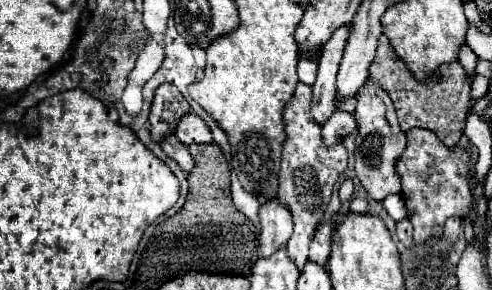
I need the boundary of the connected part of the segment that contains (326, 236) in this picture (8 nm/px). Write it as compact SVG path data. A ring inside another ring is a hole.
M336 214L330 220L324 220L316 228L316 234L312 236L312 242L310 242L310 260L316 262L316 264L320 264L320 266L326 266L326 262L328 262L330 242L332 242L332 230L334 230L334 222L336 220L338 220Z

